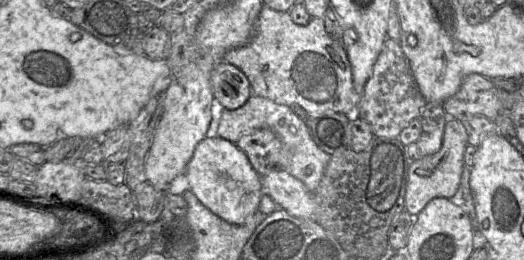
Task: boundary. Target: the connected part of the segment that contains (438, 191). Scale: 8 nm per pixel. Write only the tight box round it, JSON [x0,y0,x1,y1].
[405,118,468,215]

